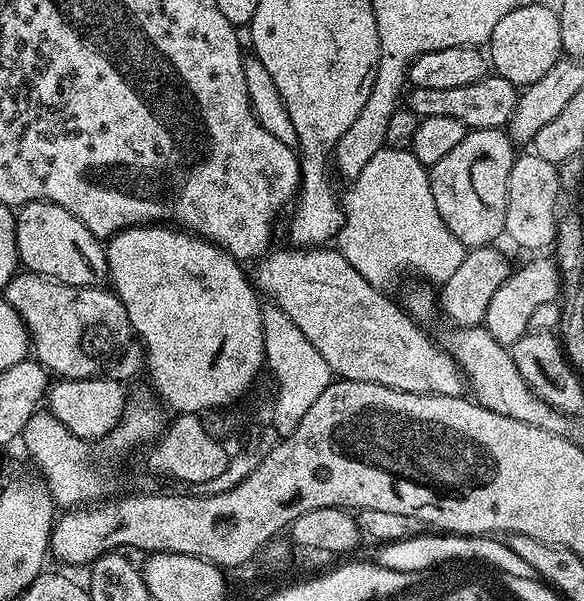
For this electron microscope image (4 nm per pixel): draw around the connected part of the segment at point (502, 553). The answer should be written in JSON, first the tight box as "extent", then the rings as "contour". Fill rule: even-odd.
{"extent":[373,532,540,579],"contour":[[[429,532],[410,538],[409,540],[395,541],[380,545],[373,555],[374,561],[391,570],[399,571],[424,571],[436,567],[439,563],[466,562],[477,560],[487,562],[501,570],[502,575],[511,575],[529,579],[540,579],[538,571],[528,564],[524,558],[513,551],[502,539],[490,535],[460,535],[450,532]]]}

